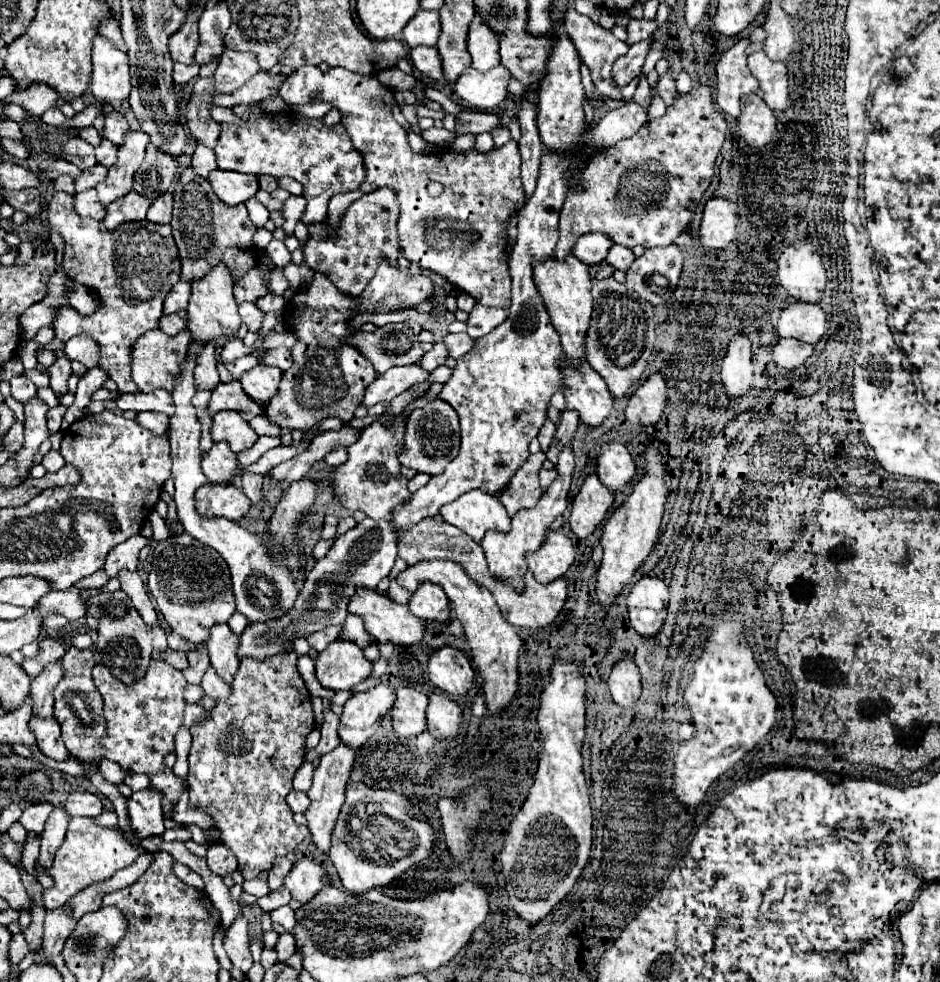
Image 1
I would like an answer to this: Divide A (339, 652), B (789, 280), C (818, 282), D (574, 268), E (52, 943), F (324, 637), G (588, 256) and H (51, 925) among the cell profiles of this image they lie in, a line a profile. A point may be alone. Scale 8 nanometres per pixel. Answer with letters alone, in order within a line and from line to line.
A
B C
D
E H
F
G

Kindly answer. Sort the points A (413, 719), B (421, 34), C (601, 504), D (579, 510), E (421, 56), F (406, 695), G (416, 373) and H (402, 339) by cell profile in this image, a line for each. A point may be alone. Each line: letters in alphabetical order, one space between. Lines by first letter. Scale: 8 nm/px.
A F
B
C D
E
G
H

